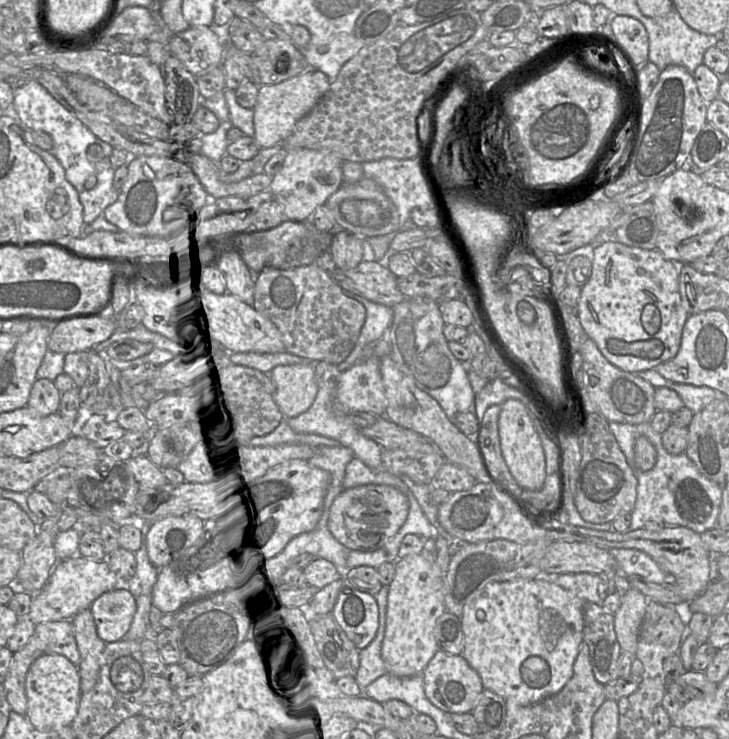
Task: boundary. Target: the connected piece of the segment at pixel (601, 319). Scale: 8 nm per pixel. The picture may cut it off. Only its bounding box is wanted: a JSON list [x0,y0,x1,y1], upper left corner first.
[577,239,690,373]

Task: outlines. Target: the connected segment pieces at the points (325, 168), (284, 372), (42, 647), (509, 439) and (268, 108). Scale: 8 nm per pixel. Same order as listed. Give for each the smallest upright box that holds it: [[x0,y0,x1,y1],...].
[[269,148,343,222],[269,363,319,420],[2,620,80,715],[498,399,546,490],[254,68,330,148]]

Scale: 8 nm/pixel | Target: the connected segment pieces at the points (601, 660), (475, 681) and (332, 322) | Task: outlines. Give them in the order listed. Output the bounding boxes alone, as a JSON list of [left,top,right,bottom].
[[583,603,618,685],[422,650,484,713],[252,263,366,366]]

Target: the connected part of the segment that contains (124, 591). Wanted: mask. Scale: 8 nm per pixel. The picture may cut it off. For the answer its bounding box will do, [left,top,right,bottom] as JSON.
[90,587,137,643]

